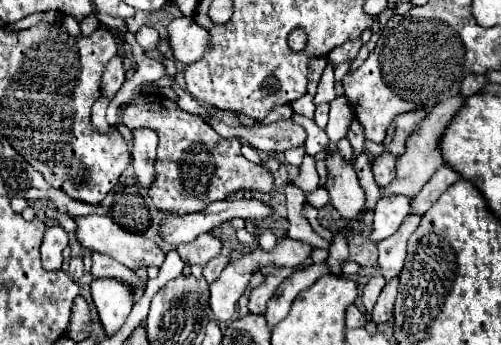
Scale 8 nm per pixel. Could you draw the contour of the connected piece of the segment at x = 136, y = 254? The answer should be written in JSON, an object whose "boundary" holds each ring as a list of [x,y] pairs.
{"boundary":[[[88,215],[88,217],[74,217],[74,221],[78,223],[78,241],[82,243],[82,247],[90,249],[90,251],[98,251],[104,253],[112,259],[116,259],[118,263],[130,267],[132,271],[138,271],[140,267],[162,267],[166,253],[148,237],[140,235],[140,233],[130,233],[126,229],[122,229],[118,223],[114,223],[108,215],[100,217],[100,215]]]}

